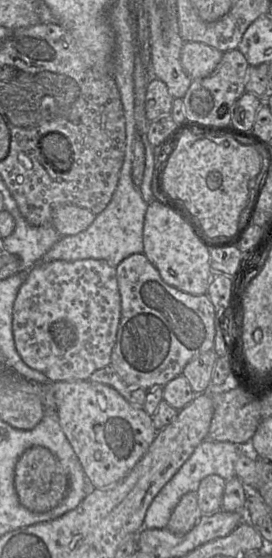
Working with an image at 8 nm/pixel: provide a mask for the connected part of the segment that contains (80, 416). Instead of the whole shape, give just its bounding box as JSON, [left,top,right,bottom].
[52,380,155,489]

